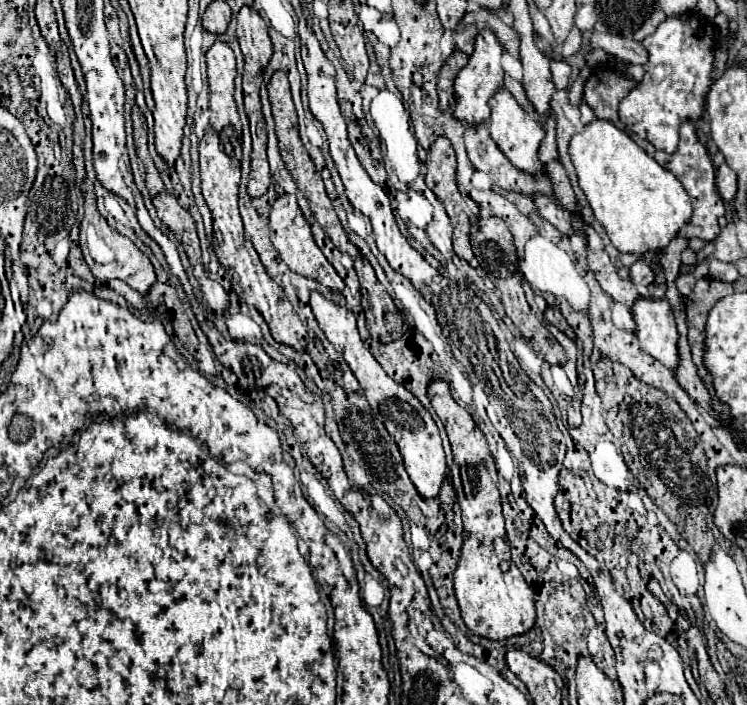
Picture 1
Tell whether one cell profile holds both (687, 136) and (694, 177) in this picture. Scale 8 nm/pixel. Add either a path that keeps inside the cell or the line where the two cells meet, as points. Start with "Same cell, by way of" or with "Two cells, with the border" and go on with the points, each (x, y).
Same cell, by way of (694, 160)

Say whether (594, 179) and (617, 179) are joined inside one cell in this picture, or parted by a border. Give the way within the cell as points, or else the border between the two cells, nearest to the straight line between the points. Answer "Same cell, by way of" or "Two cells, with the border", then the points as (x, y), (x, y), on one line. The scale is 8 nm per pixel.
Same cell, by way of (615, 190)

